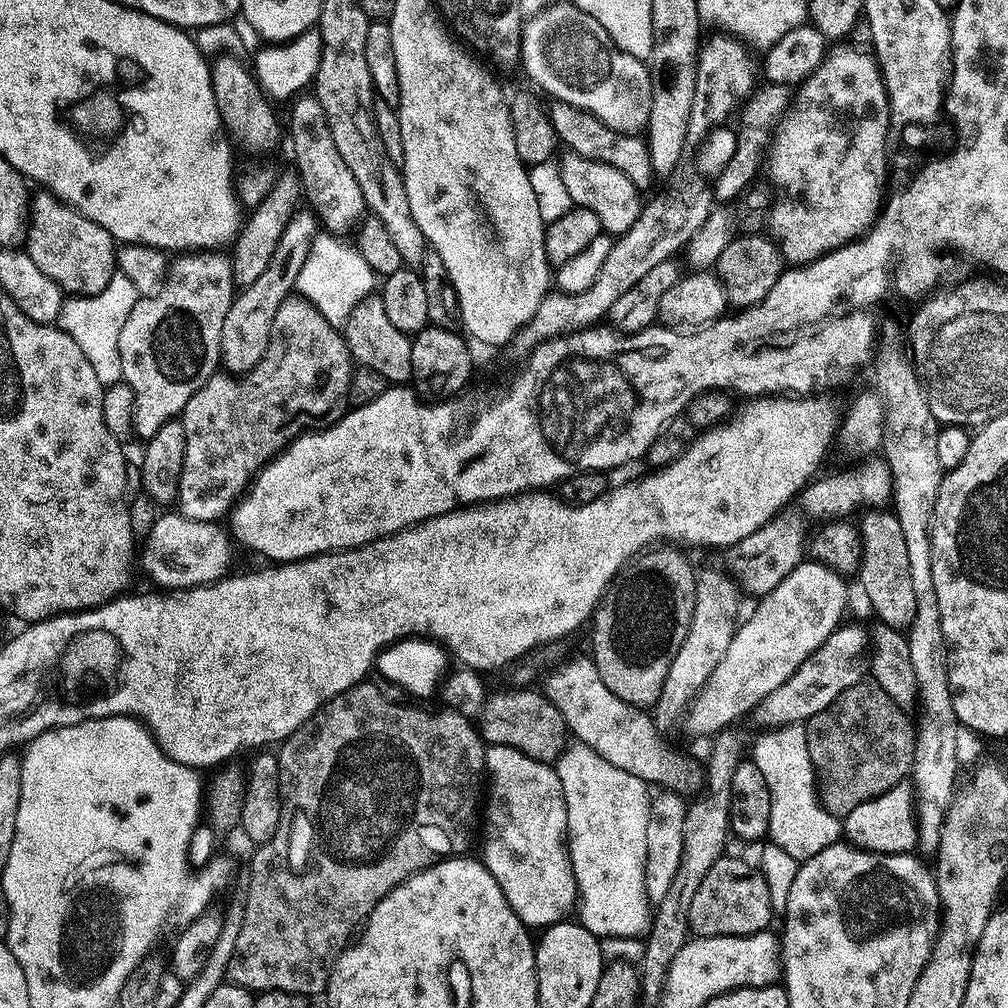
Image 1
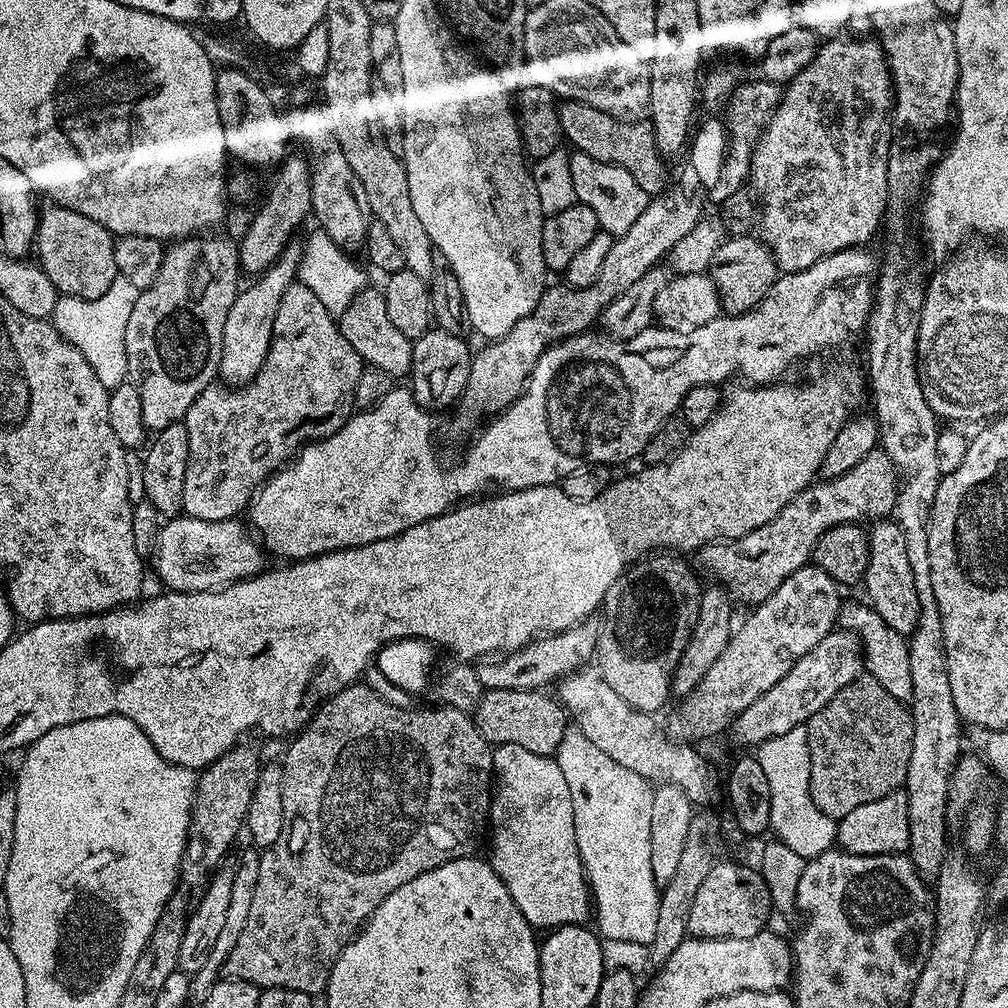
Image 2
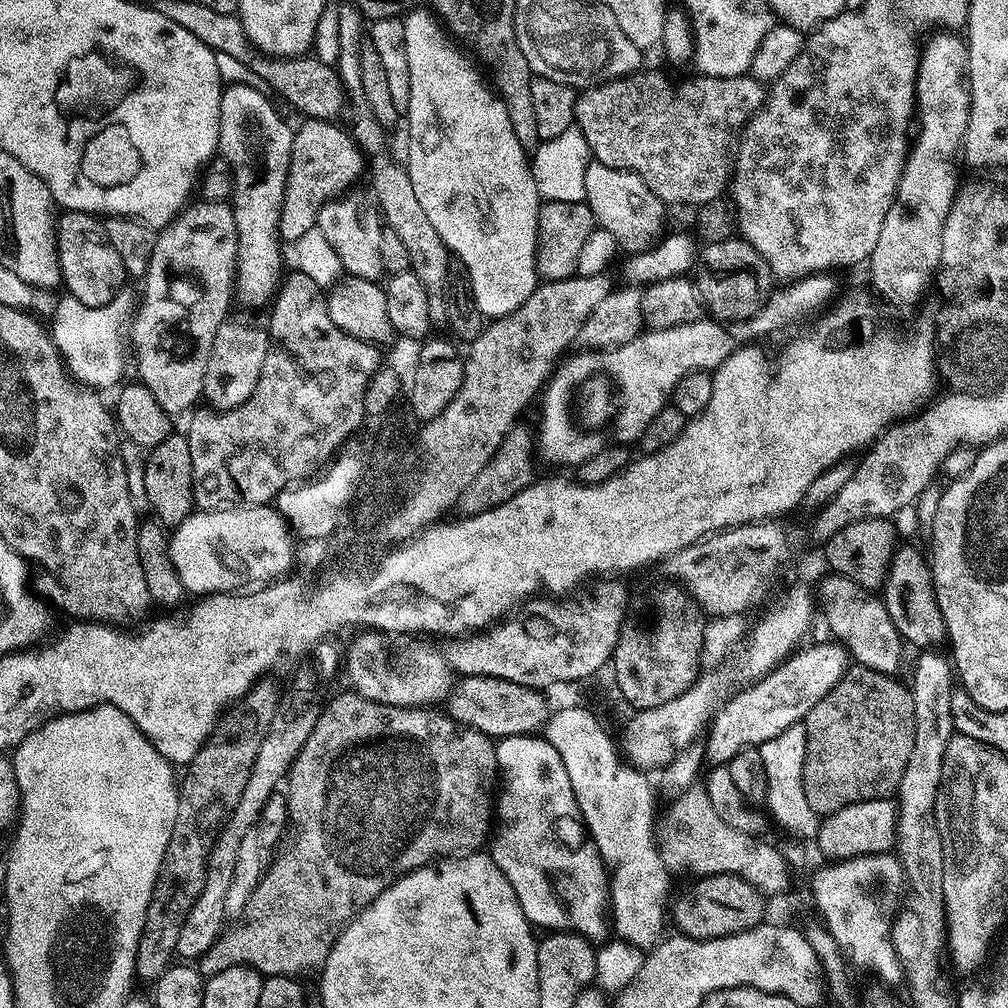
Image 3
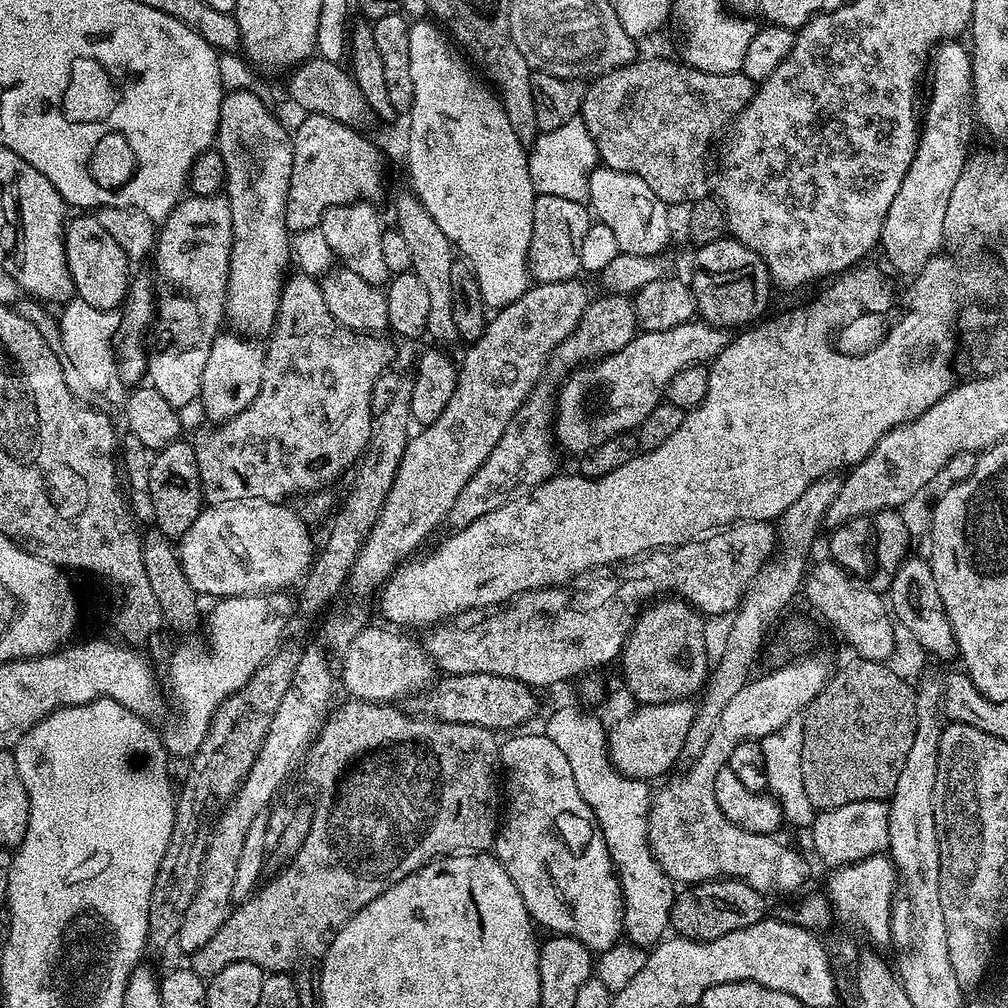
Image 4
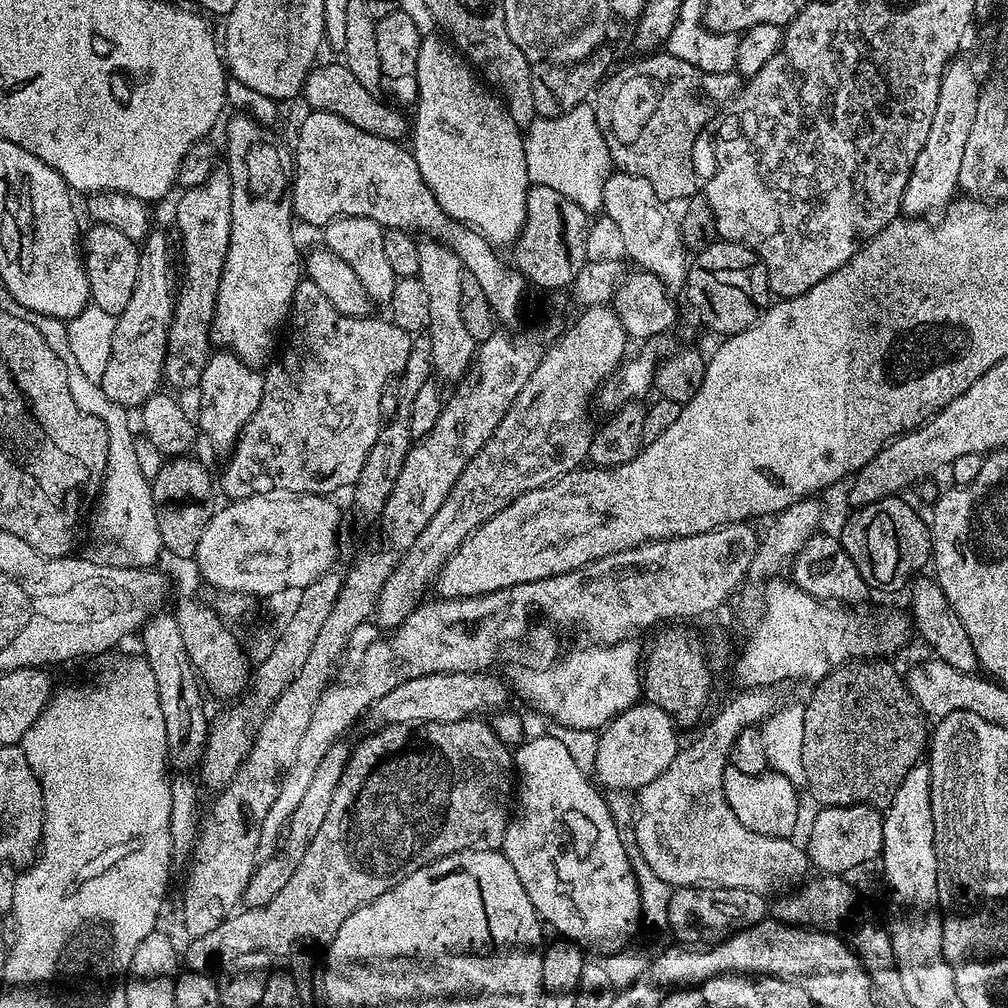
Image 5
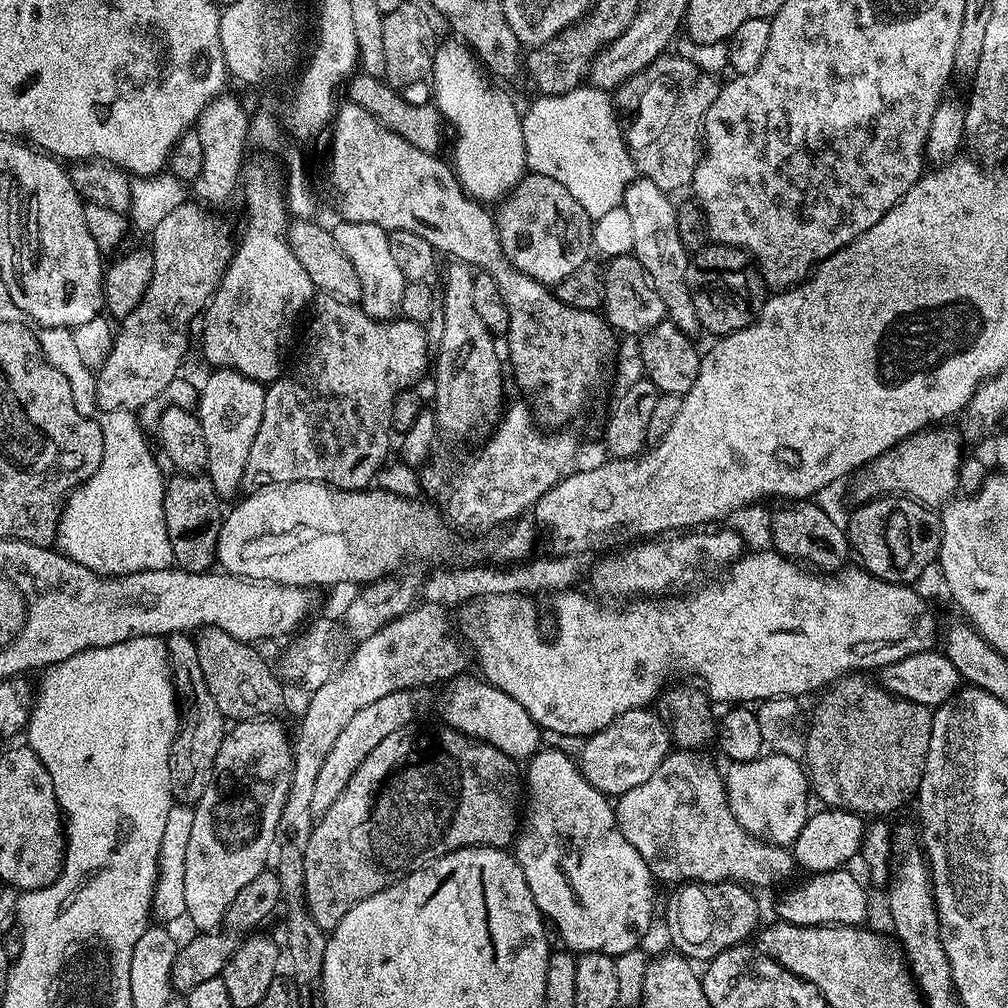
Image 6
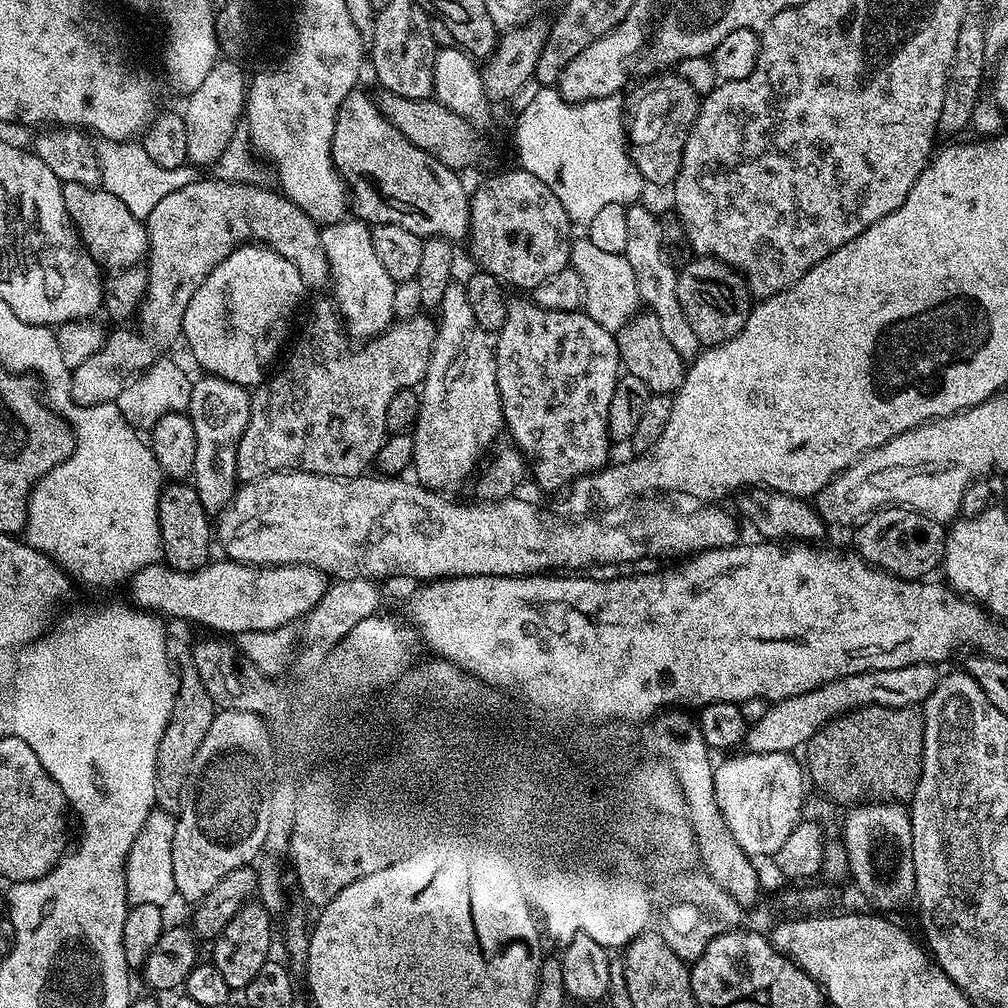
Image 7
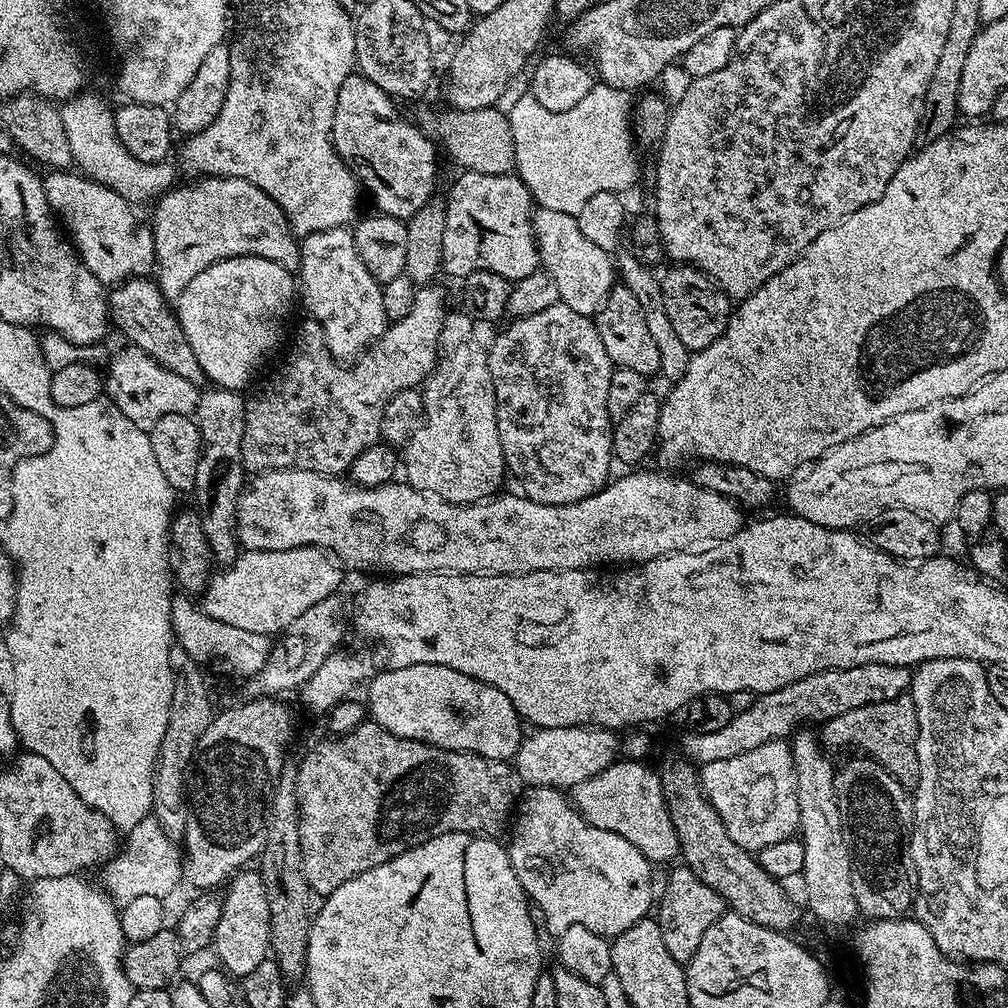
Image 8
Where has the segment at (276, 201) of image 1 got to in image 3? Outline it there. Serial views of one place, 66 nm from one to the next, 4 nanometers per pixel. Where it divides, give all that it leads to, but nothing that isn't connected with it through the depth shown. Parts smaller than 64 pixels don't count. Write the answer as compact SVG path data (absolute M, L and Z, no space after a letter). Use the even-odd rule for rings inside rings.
M331 120L303 121L301 128L295 129L290 154L290 170L286 178L286 188L280 207L279 238L284 242L295 242L306 234L306 230L316 227L320 207L327 200L349 189L356 179L361 179L366 162L356 141L347 131L339 128L339 123Z

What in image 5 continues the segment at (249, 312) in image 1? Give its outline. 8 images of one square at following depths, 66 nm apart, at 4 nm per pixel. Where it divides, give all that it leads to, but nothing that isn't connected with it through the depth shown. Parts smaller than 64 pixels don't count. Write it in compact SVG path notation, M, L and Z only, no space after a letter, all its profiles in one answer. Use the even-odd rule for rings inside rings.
M216 350L209 355L208 364L202 370L202 378L198 385L200 392L200 420L198 416L198 432L201 437L206 434L226 434L241 432L250 422L254 410L258 410L258 402L262 402L264 393L264 377L251 368L247 359L236 356L227 350Z

